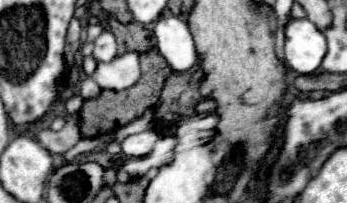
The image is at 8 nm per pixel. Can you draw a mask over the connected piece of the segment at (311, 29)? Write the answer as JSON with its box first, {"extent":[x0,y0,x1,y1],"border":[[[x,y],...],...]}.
{"extent":[285,19,327,75],"border":[[[293,19],[285,27],[285,63],[299,75],[317,71],[327,53],[327,41],[307,19]]]}

